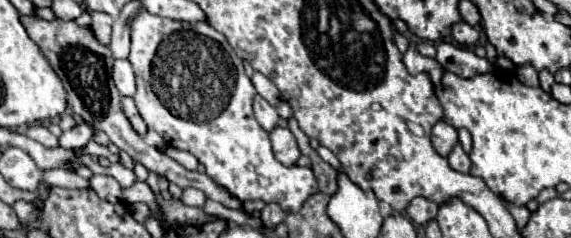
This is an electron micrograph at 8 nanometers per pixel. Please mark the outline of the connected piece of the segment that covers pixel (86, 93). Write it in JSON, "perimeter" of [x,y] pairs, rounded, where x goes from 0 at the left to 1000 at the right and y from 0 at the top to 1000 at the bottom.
{"perimeter":[[[35,71],[35,88],[46,113],[53,164],[70,197],[70,214],[81,231],[81,248],[88,256],[88,273],[109,332],[112,374],[119,391],[119,433],[133,483],[140,483],[154,525],[168,534],[172,550],[182,550],[207,626],[221,634],[235,676],[245,676],[259,718],[270,718],[270,727],[291,744],[298,769],[308,769],[319,794],[343,786],[343,794],[357,803],[364,836],[375,836],[375,845],[382,845],[396,870],[406,870],[406,878],[420,878],[424,853],[413,828],[403,828],[399,803],[385,794],[364,735],[322,710],[319,693],[312,693],[305,668],[298,668],[280,626],[256,609],[252,584],[231,542],[228,508],[217,492],[217,475],[210,458],[210,391],[207,391],[207,374],[196,340],[196,315],[193,315],[193,298],[196,298],[193,206],[172,181],[161,122],[137,113],[130,88],[109,88],[109,80],[77,88],[70,71]]]}

